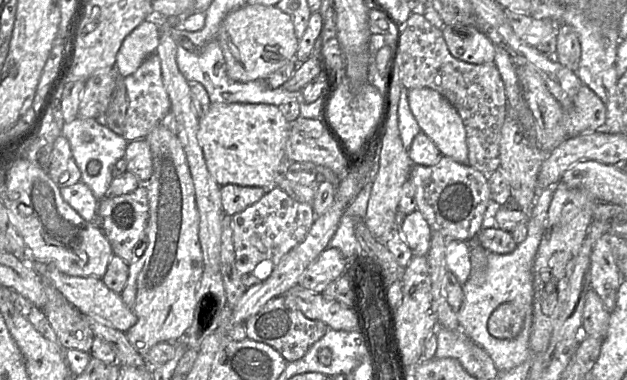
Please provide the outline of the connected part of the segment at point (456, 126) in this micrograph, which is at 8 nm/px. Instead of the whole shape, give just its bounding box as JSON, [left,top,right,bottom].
[407,87,468,164]

